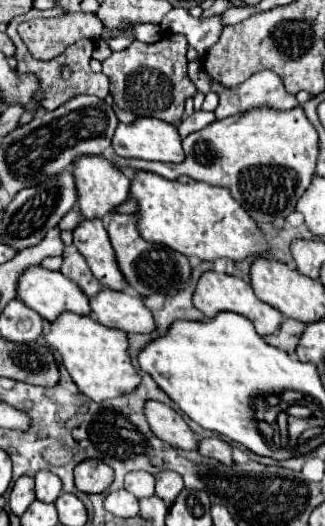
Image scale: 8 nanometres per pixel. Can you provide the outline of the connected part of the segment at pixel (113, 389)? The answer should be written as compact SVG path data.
M62 313L58 321L50 325L50 333L46 333L44 339L62 355L62 361L78 389L96 403L132 393L140 385L140 375L132 365L128 335L124 331L108 329L90 317Z

